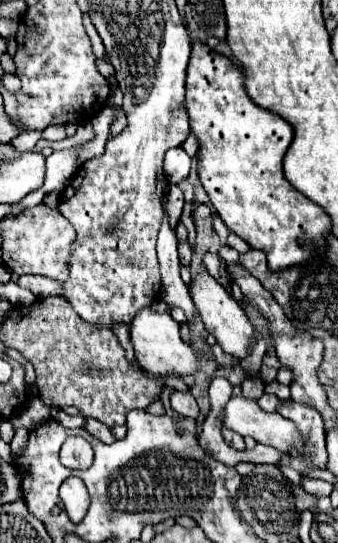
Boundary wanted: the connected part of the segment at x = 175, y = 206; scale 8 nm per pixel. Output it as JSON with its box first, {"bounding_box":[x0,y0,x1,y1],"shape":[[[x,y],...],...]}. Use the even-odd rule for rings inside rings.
{"bounding_box":[163,184,185,228],"shape":[[[169,184],[167,186],[167,194],[165,194],[163,208],[165,208],[165,214],[169,218],[169,226],[171,228],[177,226],[177,222],[181,218],[181,212],[183,212],[183,204],[185,204],[185,200],[183,200],[183,192],[179,190],[179,186]]]}

